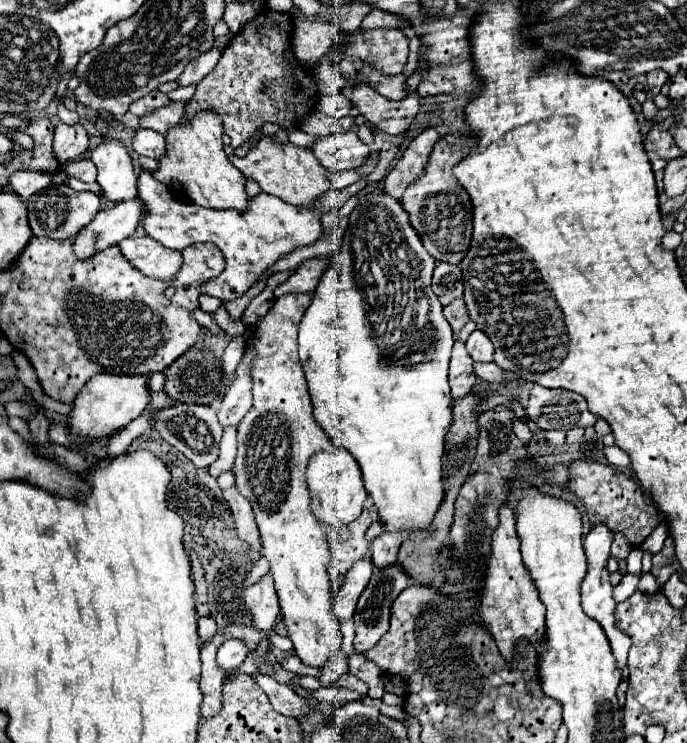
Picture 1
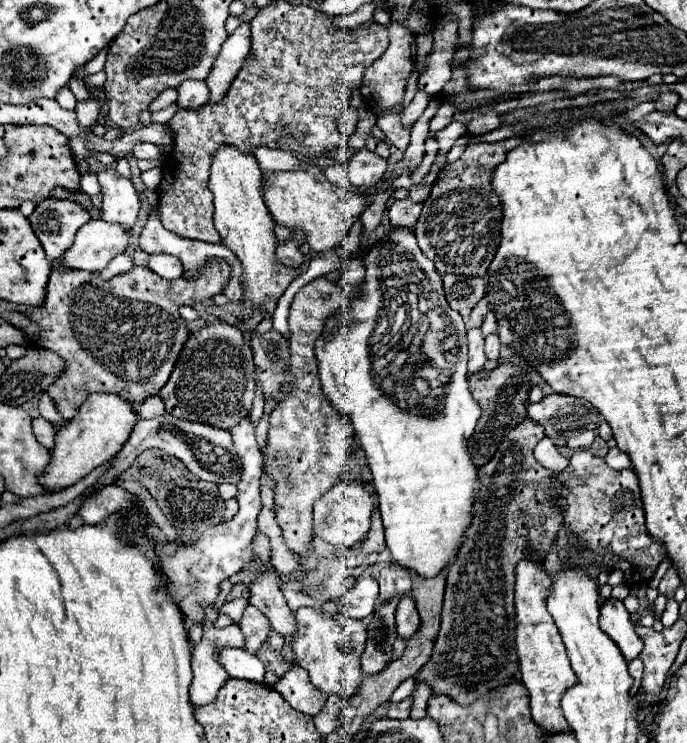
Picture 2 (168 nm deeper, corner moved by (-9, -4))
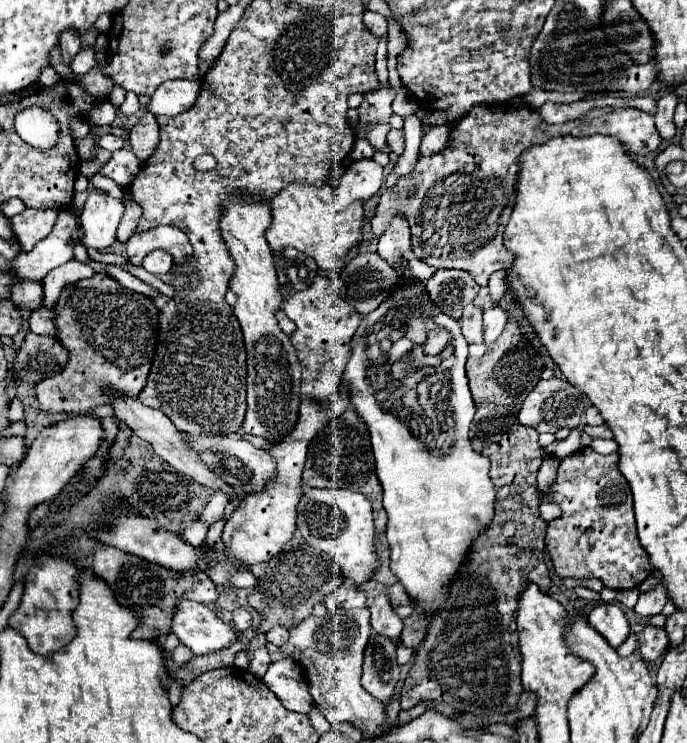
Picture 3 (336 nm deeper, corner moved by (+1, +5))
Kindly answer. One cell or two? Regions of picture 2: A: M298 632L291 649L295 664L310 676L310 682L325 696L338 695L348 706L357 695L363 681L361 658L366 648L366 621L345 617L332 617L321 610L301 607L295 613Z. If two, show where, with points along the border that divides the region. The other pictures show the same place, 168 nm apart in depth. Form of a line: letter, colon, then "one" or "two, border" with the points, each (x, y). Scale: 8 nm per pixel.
A: one

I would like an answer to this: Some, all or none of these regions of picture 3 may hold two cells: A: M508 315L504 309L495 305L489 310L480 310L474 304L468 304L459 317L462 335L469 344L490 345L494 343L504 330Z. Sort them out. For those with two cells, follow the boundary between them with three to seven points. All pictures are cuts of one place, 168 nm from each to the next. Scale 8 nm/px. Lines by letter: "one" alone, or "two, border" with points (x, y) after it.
A: two, border (483, 311), (482, 338), (484, 341)

